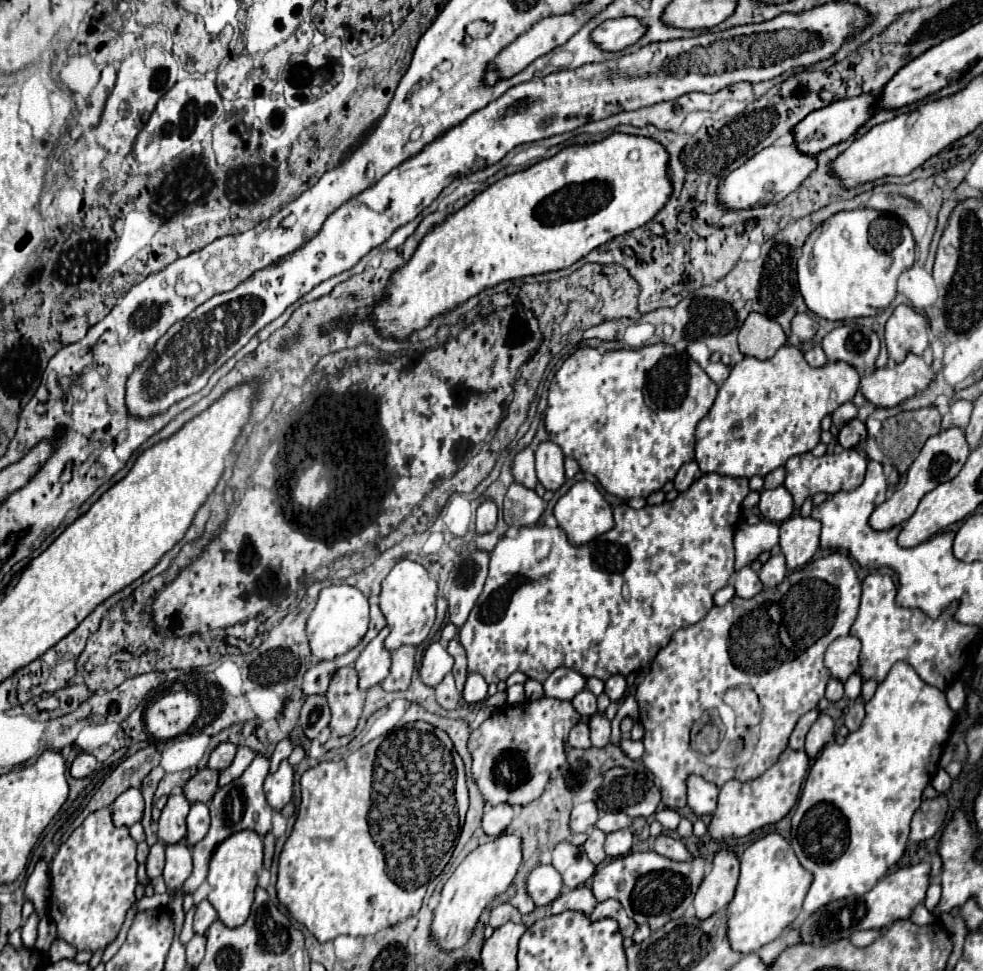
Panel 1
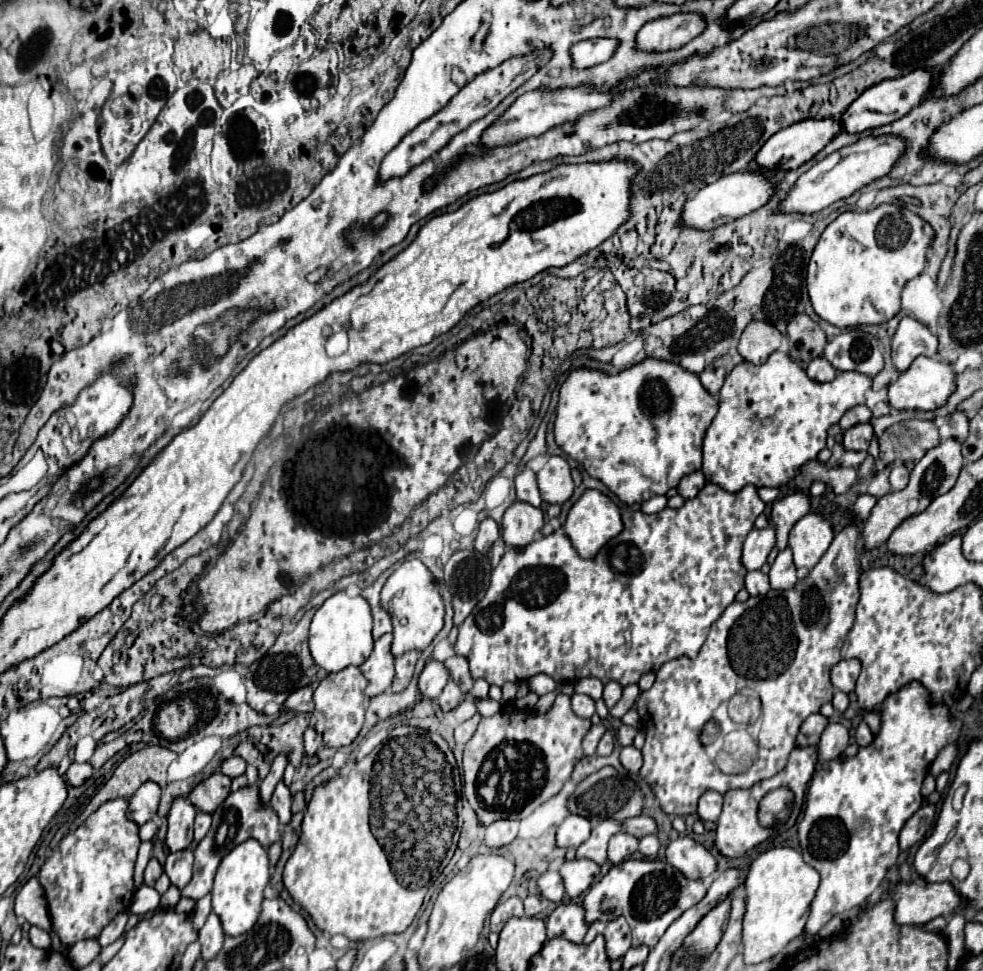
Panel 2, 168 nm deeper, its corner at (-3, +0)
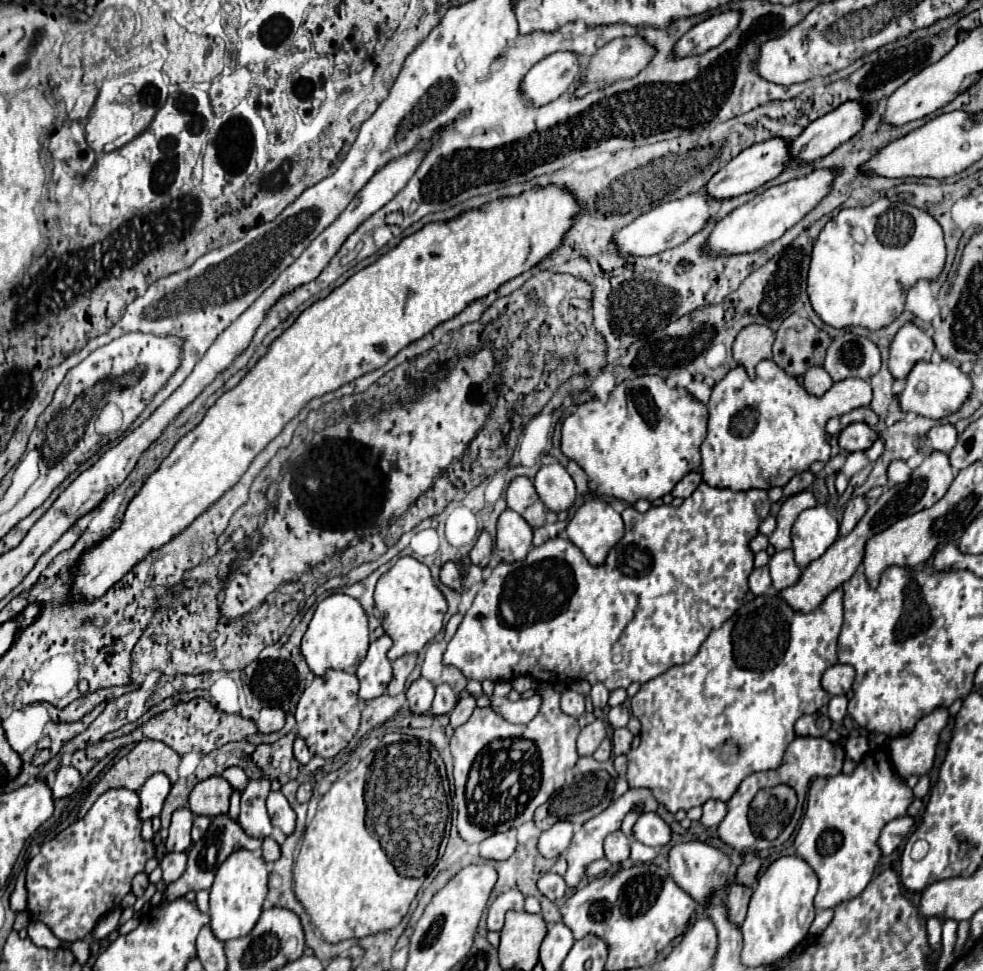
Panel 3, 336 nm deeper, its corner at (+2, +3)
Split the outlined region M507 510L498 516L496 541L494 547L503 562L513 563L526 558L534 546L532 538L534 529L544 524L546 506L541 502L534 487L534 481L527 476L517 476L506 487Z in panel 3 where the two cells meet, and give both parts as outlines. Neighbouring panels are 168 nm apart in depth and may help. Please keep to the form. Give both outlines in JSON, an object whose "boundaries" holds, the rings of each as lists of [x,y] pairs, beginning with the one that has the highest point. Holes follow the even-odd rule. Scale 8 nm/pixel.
{"boundaries":[[[[517,476],[511,480],[506,490],[507,508],[521,514],[533,529],[544,524],[546,506],[537,495],[533,480],[527,476]]],[[[506,509],[498,516],[494,547],[503,562],[513,563],[526,558],[534,546],[534,529],[521,514]]]]}

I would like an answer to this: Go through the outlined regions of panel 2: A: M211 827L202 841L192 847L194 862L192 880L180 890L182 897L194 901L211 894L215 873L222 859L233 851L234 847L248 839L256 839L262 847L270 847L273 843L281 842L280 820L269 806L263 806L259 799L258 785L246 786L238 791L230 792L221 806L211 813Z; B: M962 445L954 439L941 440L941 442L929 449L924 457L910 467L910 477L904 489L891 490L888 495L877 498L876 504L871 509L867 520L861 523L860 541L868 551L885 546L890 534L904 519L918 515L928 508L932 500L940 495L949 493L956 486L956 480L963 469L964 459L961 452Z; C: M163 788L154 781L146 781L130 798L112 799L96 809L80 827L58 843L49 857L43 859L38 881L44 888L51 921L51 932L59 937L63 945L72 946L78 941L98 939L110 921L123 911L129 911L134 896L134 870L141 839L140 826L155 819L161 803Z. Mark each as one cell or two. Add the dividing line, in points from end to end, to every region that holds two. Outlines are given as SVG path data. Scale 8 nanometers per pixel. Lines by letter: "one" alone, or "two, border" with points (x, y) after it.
A: one
B: one
C: two, border (128, 798), (126, 813), (139, 826)

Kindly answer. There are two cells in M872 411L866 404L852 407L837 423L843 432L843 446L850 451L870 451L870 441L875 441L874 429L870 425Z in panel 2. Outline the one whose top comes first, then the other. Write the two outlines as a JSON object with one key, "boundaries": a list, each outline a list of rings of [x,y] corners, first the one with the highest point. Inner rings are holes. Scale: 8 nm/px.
{"boundaries":[[[[862,404],[857,405],[857,407],[852,407],[852,409],[846,411],[844,416],[840,418],[840,422],[837,424],[841,428],[841,432],[843,432],[850,429],[850,427],[854,427],[854,425],[870,423],[872,418],[872,411],[866,404]]],[[[863,423],[843,431],[843,446],[850,451],[870,451],[870,441],[875,441],[874,429],[870,423]]]]}

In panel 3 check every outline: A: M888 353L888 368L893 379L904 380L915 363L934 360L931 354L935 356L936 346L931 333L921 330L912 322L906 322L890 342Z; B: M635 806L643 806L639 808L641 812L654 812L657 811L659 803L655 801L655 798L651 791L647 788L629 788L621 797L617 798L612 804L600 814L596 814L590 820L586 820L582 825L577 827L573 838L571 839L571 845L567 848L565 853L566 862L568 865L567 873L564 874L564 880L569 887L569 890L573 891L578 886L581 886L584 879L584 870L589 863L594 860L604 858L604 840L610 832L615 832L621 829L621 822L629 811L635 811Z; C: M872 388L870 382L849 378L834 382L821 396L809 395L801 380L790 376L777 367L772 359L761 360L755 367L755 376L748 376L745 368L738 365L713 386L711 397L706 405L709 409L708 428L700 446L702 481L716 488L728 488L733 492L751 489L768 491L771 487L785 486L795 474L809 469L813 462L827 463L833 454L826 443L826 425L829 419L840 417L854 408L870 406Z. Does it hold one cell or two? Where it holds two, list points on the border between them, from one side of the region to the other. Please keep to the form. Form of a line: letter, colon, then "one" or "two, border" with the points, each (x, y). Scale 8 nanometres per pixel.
A: one
B: one
C: one

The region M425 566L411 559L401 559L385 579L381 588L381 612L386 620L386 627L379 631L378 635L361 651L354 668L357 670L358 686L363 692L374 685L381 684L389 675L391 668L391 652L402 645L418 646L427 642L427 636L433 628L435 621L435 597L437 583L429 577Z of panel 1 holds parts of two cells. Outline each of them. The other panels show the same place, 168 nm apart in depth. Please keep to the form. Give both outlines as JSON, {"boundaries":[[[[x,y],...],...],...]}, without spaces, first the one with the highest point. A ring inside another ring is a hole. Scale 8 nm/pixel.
{"boundaries":[[[[401,559],[385,579],[381,588],[381,612],[386,620],[386,627],[390,629],[389,636],[385,638],[384,647],[390,652],[402,645],[418,646],[427,642],[427,636],[433,628],[435,621],[435,597],[437,583],[429,577],[425,566],[411,559]]],[[[385,627],[361,651],[354,668],[357,670],[358,686],[363,692],[374,685],[381,684],[389,675],[391,668],[391,652],[384,647],[385,638],[389,636],[390,629]]]]}

